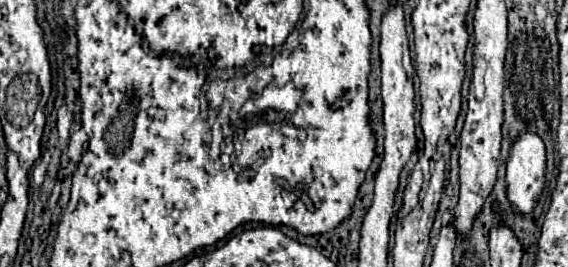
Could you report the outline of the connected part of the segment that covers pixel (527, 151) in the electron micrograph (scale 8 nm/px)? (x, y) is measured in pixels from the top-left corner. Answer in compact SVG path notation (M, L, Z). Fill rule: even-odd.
M525 132L511 148L511 156L507 162L507 198L517 214L531 214L537 206L543 186L545 186L545 144L537 134Z

